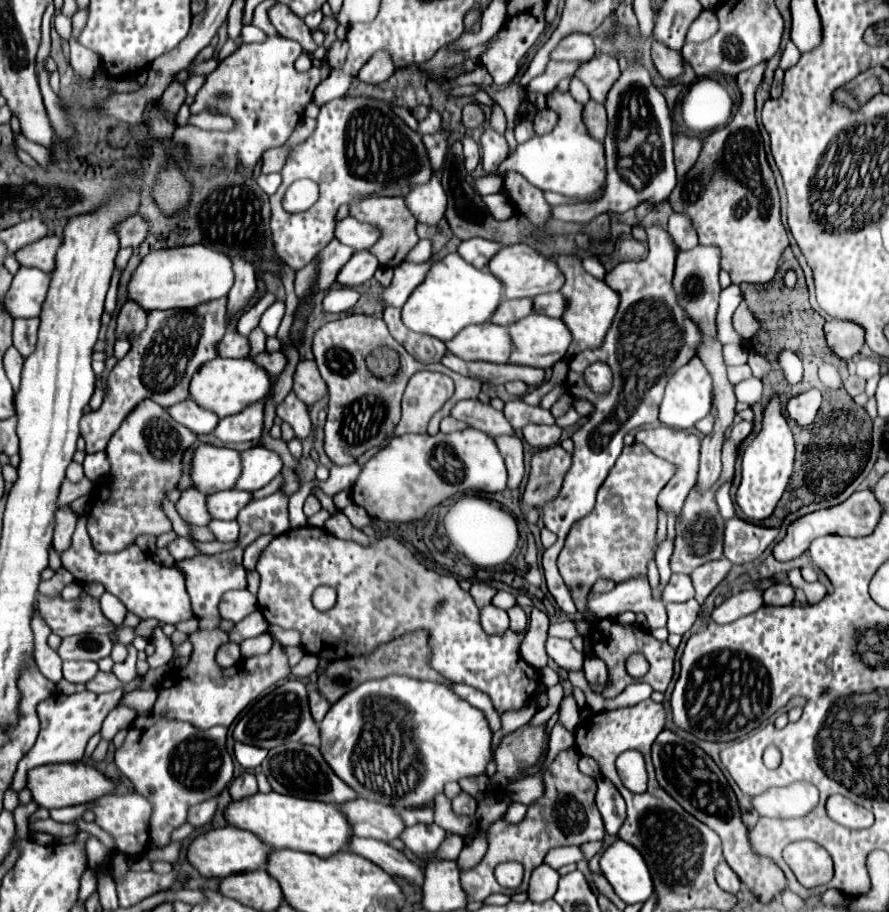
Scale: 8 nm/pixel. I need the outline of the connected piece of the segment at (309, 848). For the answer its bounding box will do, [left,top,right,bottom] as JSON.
[223,792,353,858]

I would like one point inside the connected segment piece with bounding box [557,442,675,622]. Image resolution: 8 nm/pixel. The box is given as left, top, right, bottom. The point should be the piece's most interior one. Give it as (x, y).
(616, 540)

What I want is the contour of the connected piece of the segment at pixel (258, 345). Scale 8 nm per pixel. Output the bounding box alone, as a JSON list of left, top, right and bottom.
[247,328,265,358]

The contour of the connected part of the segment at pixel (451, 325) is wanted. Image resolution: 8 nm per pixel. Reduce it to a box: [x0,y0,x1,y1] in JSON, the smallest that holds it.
[401,254,503,342]

